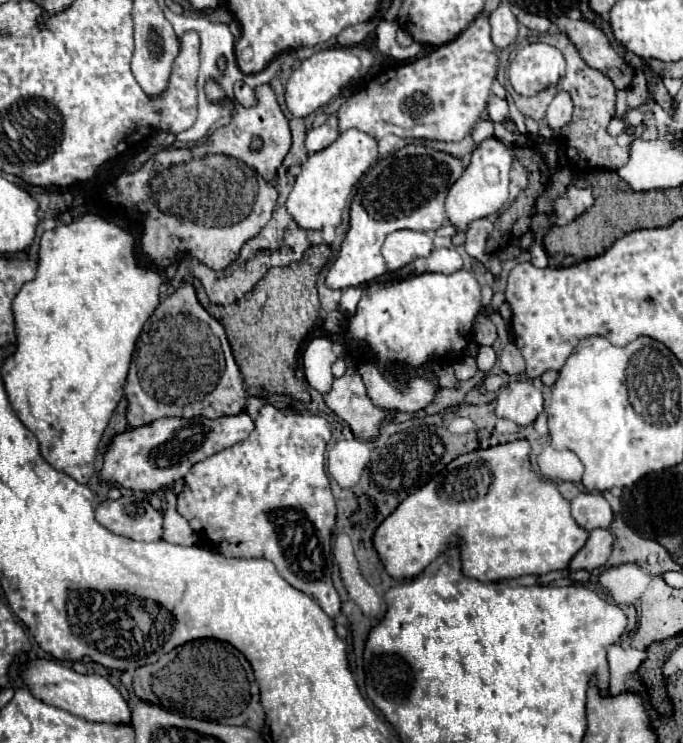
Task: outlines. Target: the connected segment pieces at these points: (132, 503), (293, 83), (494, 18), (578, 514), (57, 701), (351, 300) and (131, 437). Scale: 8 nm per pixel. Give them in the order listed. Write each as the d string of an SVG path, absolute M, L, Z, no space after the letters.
M125 495L117 501L105 499L95 507L95 519L115 535L125 535L133 541L157 541L163 535L163 515L151 507L147 495Z
M333 47L333 49L321 49L313 53L309 59L301 61L301 65L291 73L287 87L285 87L285 103L289 111L295 117L307 117L315 113L319 107L325 107L331 99L335 99L343 87L353 83L359 71L359 57L355 57L345 47Z
M499 5L489 15L489 23L491 23L491 39L493 39L497 51L503 51L511 43L515 43L519 21L515 19L515 15L511 13L511 9L507 5Z
M579 493L571 501L571 515L585 531L607 529L613 521L611 505L599 493Z
M35 659L29 663L29 667L23 669L23 679L37 695L37 699L65 709L77 717L83 717L91 723L109 723L109 725L131 725L131 709L127 701L121 697L121 693L101 675L81 675L69 667L63 667L57 661L47 659Z
M361 287L345 289L343 297L341 297L341 303L339 303L339 311L343 311L345 315L353 315L353 311L357 309L357 303L361 299L361 293L363 293Z
M245 411L233 417L219 419L161 417L143 427L129 427L123 433L117 433L109 439L103 453L99 483L117 483L133 491L155 493L159 489L171 487L177 479L183 479L195 463L247 439L251 431L253 421Z

